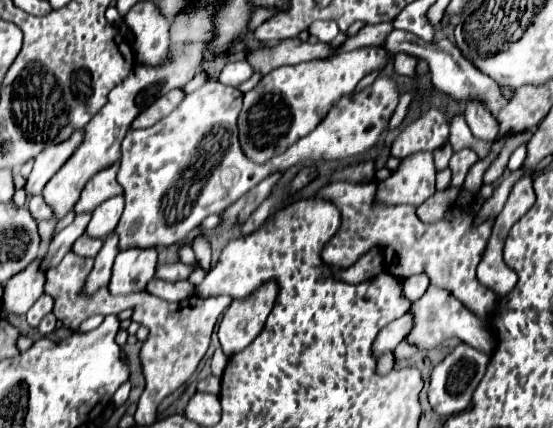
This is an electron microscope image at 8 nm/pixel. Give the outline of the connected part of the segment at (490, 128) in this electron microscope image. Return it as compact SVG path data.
M468 102L466 124L480 140L494 142L498 138L498 122L492 118L492 114L488 114L486 106L480 106L480 102Z

